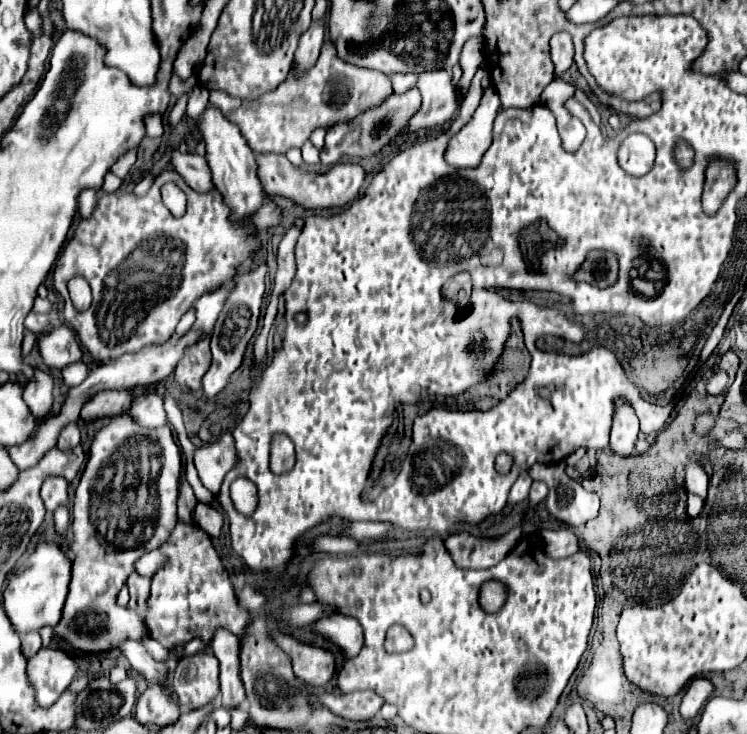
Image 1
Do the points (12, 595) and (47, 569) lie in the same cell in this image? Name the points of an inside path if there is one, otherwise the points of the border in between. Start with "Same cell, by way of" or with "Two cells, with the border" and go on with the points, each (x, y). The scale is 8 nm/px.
Same cell, by way of (40, 592)

